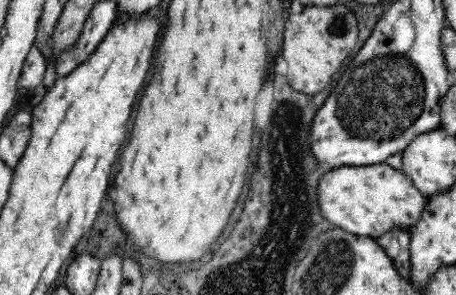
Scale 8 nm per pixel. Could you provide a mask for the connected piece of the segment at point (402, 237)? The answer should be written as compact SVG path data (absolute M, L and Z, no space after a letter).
M397 226L381 234L380 238L376 238L376 242L384 248L386 254L392 259L398 274L407 279L411 275L410 241L411 233Z

